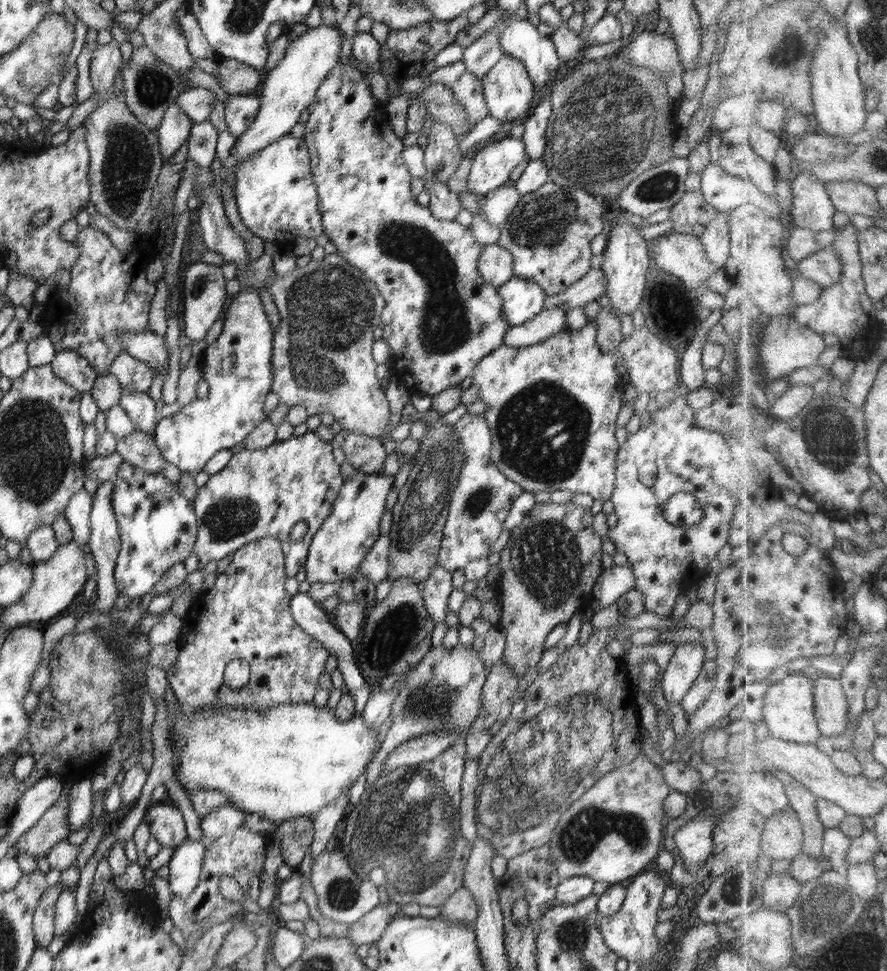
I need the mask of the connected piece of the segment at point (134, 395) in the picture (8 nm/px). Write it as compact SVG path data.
M124 389L121 394L119 405L136 424L137 430L147 432L153 436L156 424L155 401L148 393L136 389Z

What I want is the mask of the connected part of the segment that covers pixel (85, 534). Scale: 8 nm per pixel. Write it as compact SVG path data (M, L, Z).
M83 488L70 498L63 512L70 523L73 540L81 547L89 544L91 535L89 514L91 513L92 503L92 495Z

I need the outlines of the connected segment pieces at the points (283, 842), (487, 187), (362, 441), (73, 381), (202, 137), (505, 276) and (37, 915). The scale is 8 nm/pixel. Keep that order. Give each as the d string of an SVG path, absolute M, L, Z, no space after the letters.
M293 818L279 823L271 837L272 844L278 845L283 860L293 869L298 869L304 860L306 849L313 841L311 818Z
M505 135L479 146L468 173L468 192L488 195L510 180L513 170L526 160L522 140Z
M349 430L335 434L334 440L342 446L345 462L357 471L371 475L382 474L380 472L384 468L387 454L381 441Z
M76 351L57 352L50 366L58 378L82 395L90 391L97 380L97 372L92 365Z
M210 121L194 123L188 138L188 158L198 167L210 167L216 158L218 130Z
M495 244L482 246L478 259L478 272L486 284L499 287L506 284L515 274L513 256L509 250Z
M62 883L47 887L42 893L33 916L33 933L38 947L47 948L54 940L55 927L55 904L63 891Z

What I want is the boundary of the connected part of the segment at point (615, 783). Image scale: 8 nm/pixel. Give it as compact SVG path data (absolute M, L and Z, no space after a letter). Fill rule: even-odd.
M642 751L630 764L604 774L562 813L552 838L547 842L557 873L562 879L587 876L596 882L608 882L610 885L642 873L662 851L667 820L663 804L670 793L671 788L663 777L662 769L654 765Z

